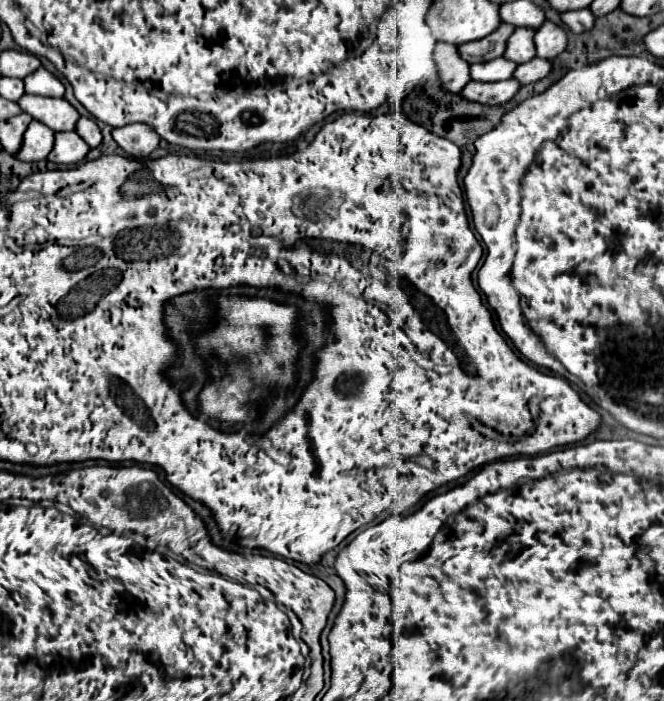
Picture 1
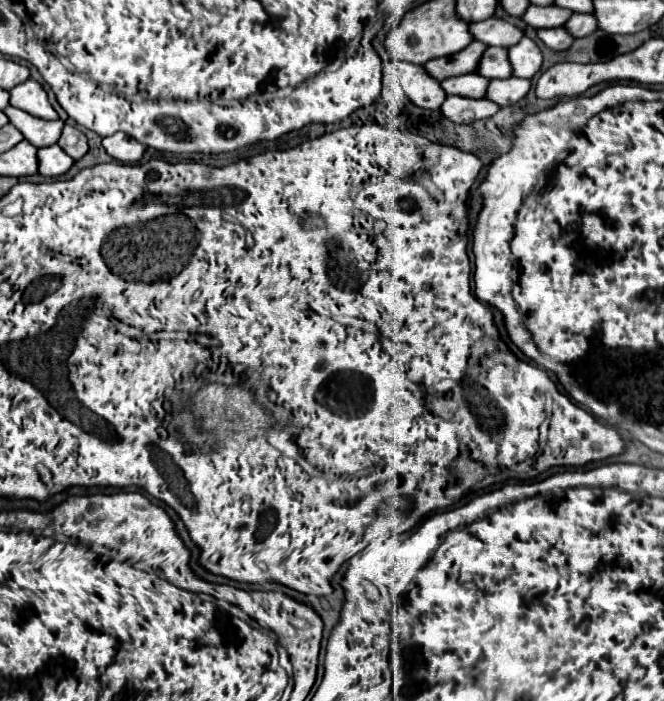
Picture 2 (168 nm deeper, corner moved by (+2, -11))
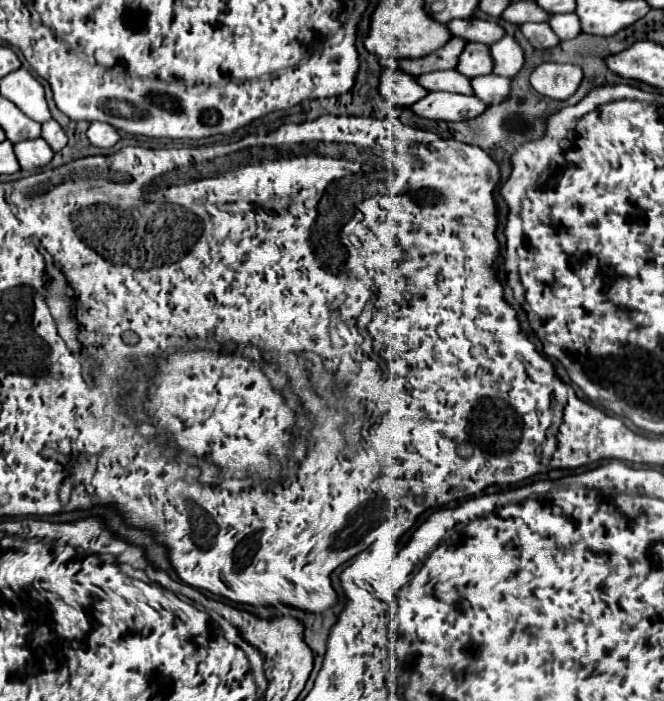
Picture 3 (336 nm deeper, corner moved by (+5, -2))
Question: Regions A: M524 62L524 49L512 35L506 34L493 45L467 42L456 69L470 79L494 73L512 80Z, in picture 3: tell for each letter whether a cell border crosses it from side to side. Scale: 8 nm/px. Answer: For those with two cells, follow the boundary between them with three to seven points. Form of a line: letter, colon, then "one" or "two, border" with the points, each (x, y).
A: two, border (489, 45), (490, 57), (493, 60), (493, 72)

